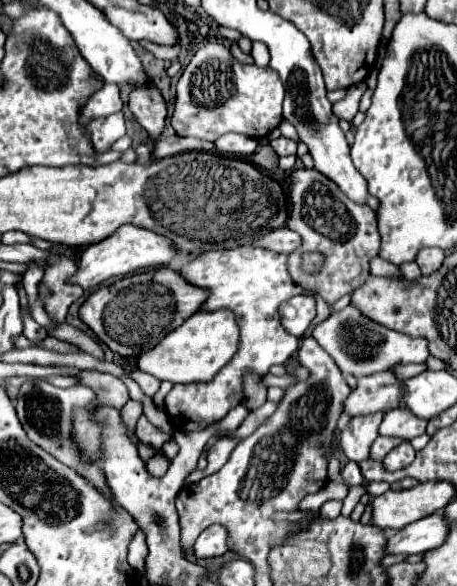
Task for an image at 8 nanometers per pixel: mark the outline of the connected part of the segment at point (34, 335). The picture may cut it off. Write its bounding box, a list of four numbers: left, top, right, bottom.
[17,283,47,343]

